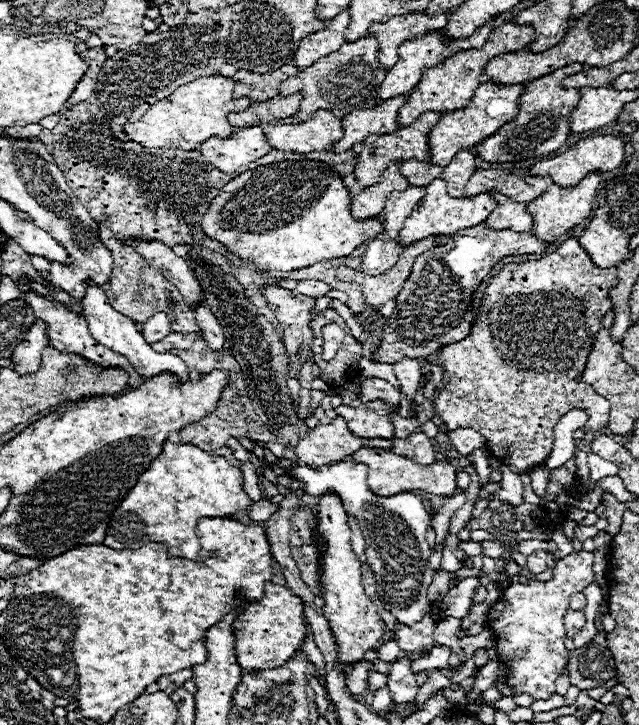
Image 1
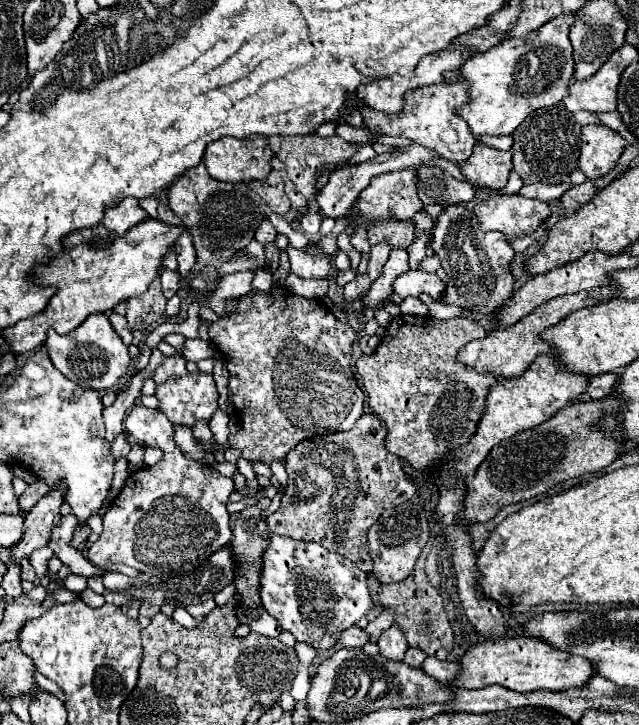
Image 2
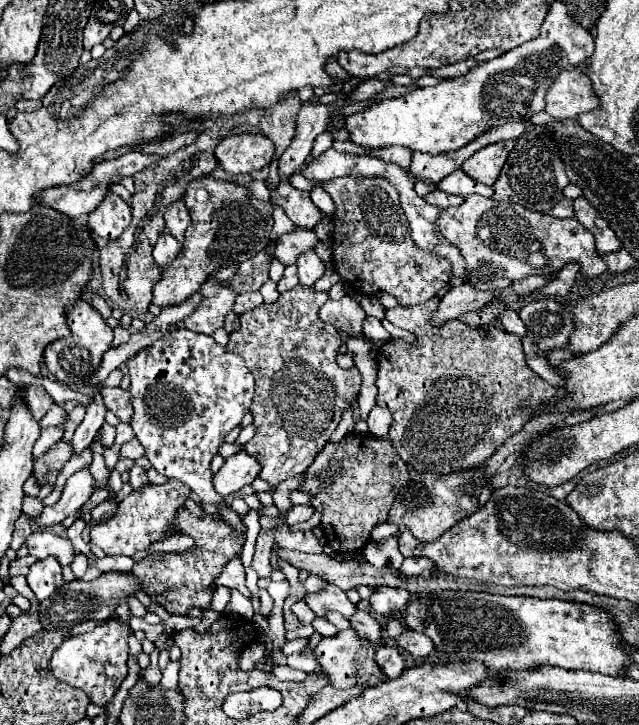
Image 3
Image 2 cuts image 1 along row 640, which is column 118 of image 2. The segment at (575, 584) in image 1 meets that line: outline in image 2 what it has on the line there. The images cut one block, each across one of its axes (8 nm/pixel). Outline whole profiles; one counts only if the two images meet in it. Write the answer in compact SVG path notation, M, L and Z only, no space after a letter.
M134 404L124 420L124 428L130 436L138 438L146 446L160 448L164 452L162 460L150 468L140 468L136 474L130 474L124 490L116 496L108 512L104 514L104 530L100 538L88 550L88 558L96 566L106 564L126 564L140 572L150 572L156 576L168 576L178 572L190 572L196 566L204 564L216 550L226 546L232 538L230 530L230 514L226 512L228 496L236 490L234 480L222 476L218 470L202 466L200 462L192 462L182 456L182 452L174 444L174 428L164 414L158 410L146 408L142 404Z

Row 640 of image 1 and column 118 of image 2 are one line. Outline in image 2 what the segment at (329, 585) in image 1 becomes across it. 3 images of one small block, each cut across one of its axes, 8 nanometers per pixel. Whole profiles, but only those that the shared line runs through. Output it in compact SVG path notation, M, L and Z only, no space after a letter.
M92 314L84 324L80 324L70 334L56 334L54 330L48 332L48 354L52 364L72 382L76 382L82 388L92 390L112 390L118 384L122 384L130 372L132 360L128 346L122 342L122 338L114 332L110 320L106 314Z

